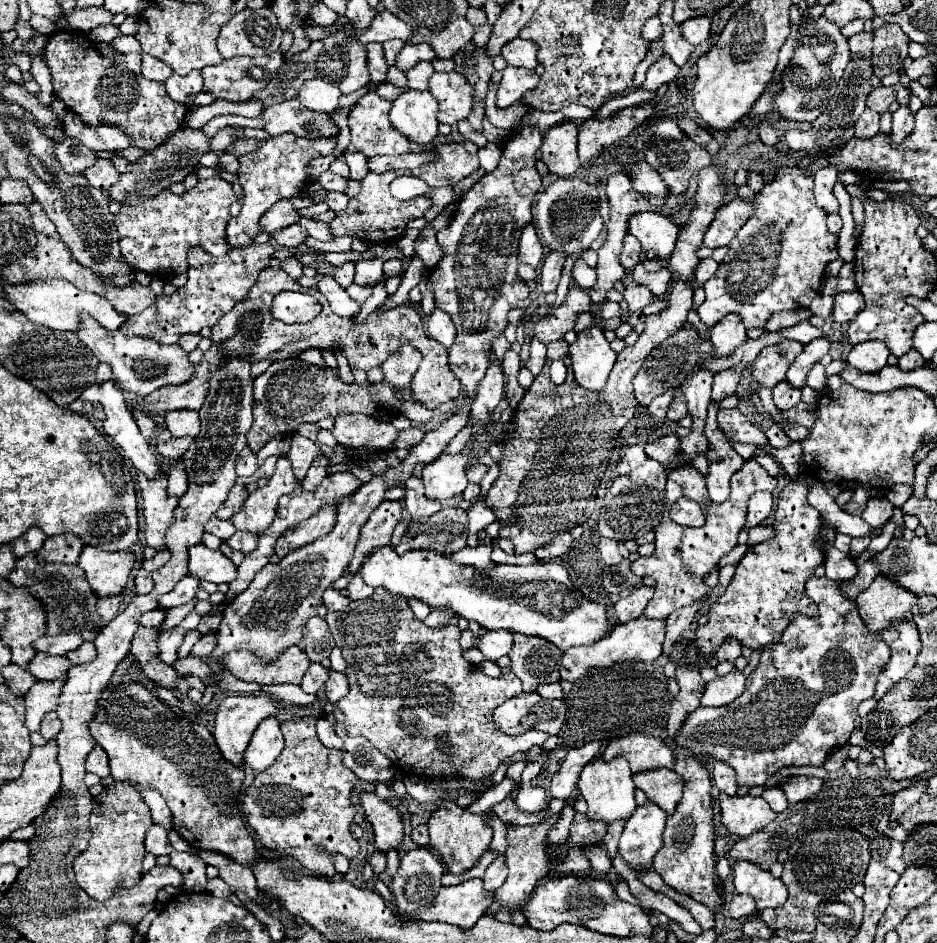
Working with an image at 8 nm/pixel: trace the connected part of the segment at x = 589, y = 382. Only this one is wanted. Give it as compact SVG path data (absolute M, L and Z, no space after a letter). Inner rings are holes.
M587 328L587 330L579 332L577 342L569 346L569 358L571 358L571 366L575 372L577 384L589 392L599 392L611 374L611 368L617 360L617 354L609 348L609 342L605 340L605 336L599 328Z

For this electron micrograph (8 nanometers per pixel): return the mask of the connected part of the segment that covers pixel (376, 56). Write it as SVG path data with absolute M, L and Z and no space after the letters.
M371 42L367 46L369 46L367 66L369 66L369 72L371 72L371 82L381 84L381 82L385 82L387 70L389 70L389 64L385 62L385 56L383 56L383 46L379 42Z

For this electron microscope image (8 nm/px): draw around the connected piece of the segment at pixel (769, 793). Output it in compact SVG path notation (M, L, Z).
M769 788L763 792L763 798L769 802L771 810L775 810L776 813L783 812L788 807L788 802L783 790L779 788Z

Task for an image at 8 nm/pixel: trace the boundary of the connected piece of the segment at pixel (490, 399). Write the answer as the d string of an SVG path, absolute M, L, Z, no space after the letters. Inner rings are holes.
M491 354L491 368L487 370L485 378L481 380L475 400L473 400L473 408L471 408L473 422L481 422L483 426L491 424L491 414L503 398L503 384L505 384L503 370L501 370L499 362L495 360L495 356Z

